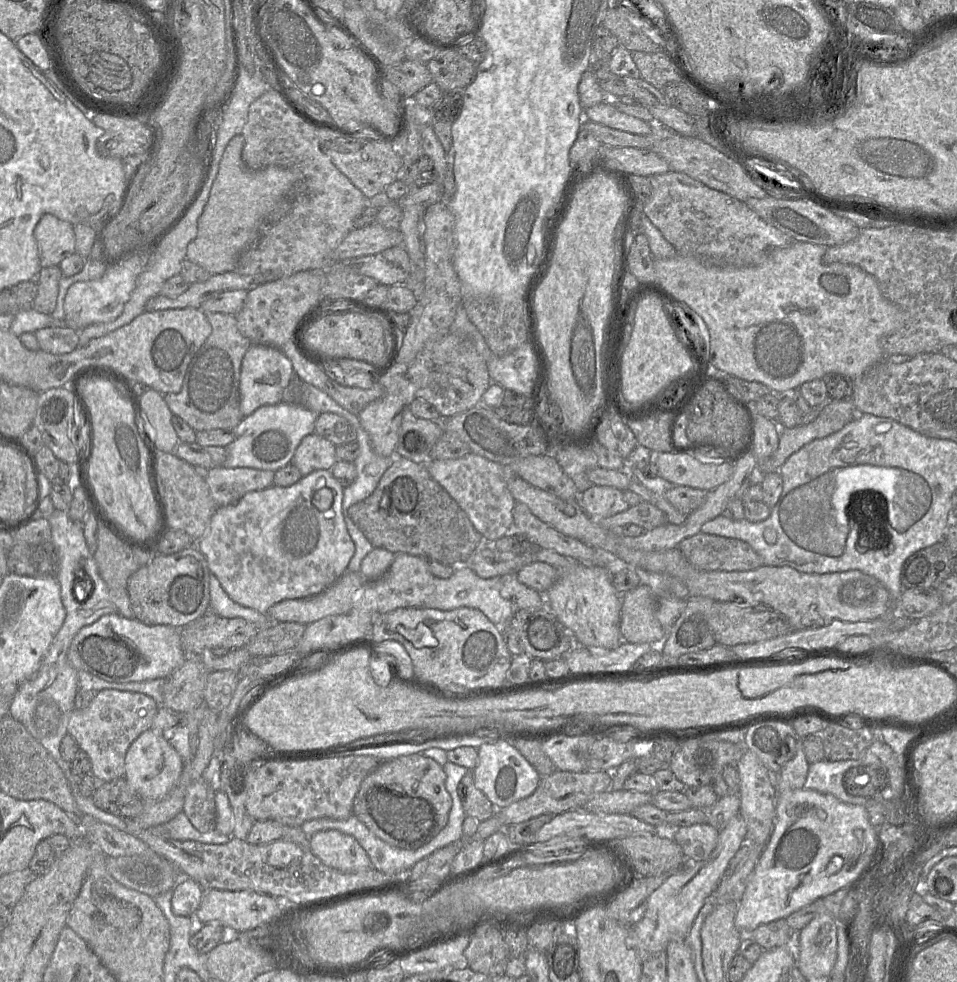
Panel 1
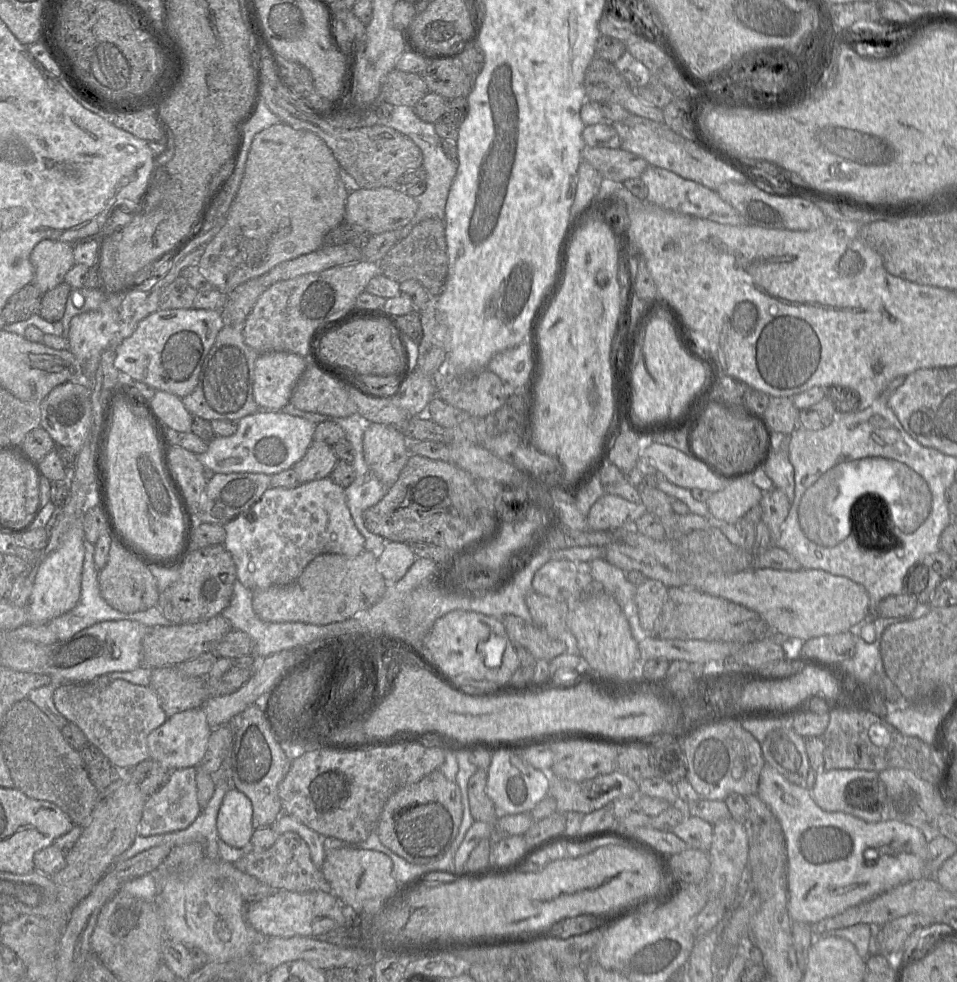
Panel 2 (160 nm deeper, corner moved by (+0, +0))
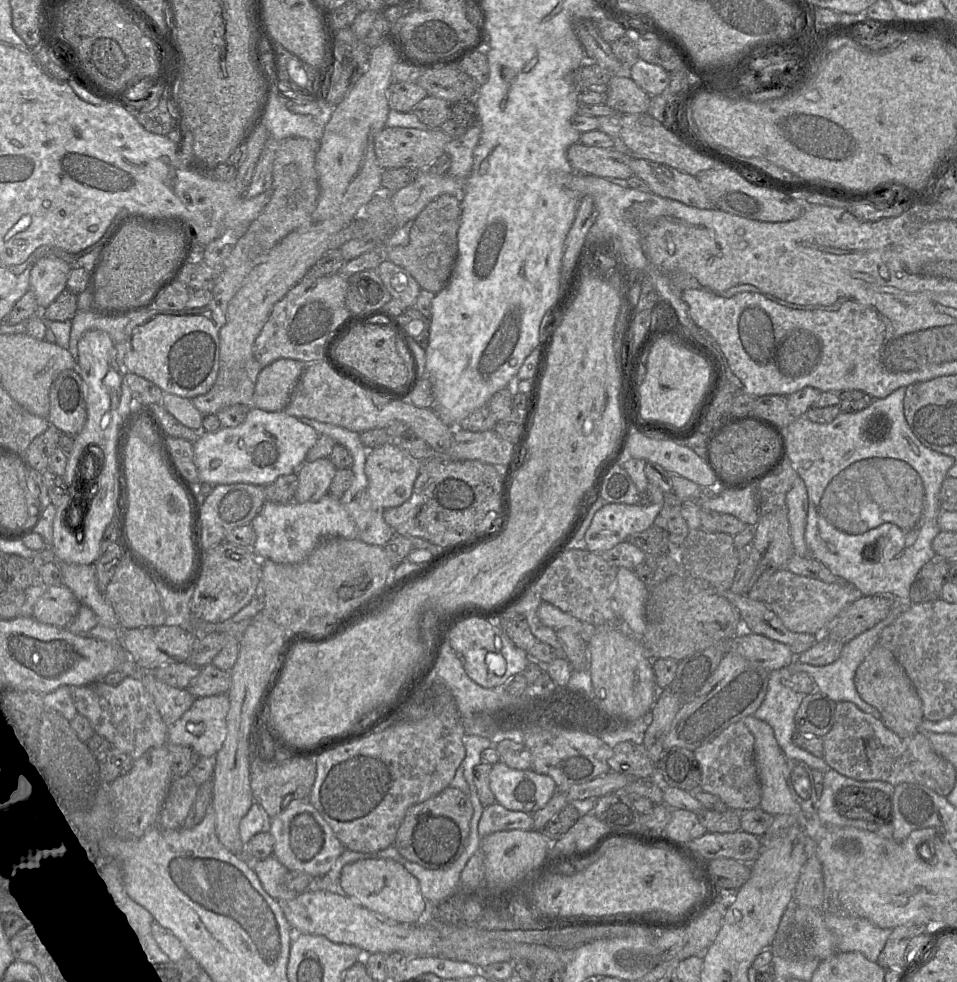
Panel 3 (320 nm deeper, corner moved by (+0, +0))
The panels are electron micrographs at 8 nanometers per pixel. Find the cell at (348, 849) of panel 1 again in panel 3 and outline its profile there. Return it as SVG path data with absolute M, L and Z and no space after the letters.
M362 859L343 866L340 874L343 893L368 910L404 924L430 921L433 908L421 894L418 880L392 859Z

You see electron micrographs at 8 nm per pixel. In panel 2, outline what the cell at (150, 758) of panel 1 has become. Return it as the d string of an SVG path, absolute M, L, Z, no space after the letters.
M201 707L174 714L148 735L149 759L171 771L197 768L206 752L211 732L212 728L208 725L205 712Z

